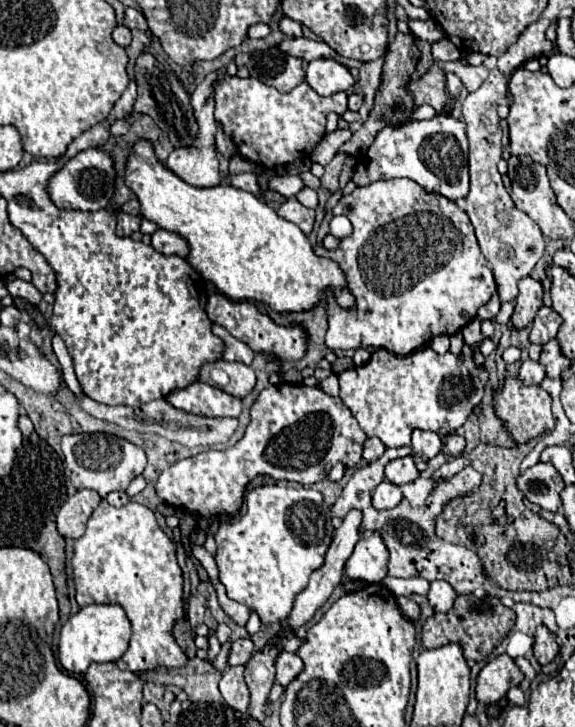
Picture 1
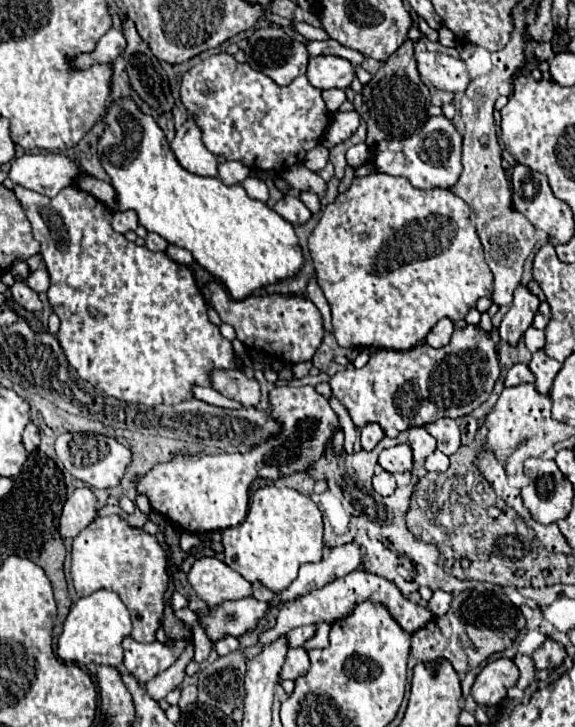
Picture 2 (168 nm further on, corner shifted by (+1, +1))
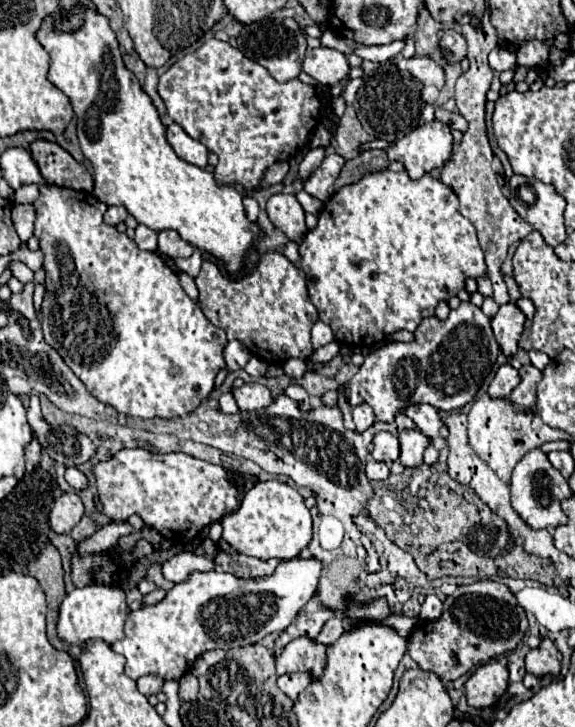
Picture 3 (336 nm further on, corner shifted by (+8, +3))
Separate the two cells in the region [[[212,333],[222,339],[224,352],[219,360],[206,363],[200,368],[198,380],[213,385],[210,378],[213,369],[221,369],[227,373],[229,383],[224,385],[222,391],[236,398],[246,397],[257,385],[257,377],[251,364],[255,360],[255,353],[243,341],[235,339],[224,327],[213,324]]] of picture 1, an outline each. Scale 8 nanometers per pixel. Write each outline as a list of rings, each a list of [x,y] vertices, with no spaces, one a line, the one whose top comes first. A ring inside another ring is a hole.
[[[213,324],[211,328],[212,333],[222,339],[224,343],[224,352],[220,358],[221,360],[245,363],[245,365],[251,366],[253,360],[255,360],[255,353],[246,343],[235,339],[231,333],[228,333],[224,327],[218,324]]]
[[[221,359],[203,365],[199,371],[198,380],[215,386],[214,381],[210,378],[213,369],[221,369],[227,373],[229,383],[221,387],[222,391],[229,395],[234,395],[236,398],[246,397],[257,385],[257,377],[252,366]]]

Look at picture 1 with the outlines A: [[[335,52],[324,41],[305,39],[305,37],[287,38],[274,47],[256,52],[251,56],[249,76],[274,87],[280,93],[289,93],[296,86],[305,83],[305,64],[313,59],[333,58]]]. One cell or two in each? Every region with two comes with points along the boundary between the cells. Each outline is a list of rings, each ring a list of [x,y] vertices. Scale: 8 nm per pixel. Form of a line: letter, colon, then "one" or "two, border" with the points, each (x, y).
A: two, border (274, 46), (290, 55), (305, 63)

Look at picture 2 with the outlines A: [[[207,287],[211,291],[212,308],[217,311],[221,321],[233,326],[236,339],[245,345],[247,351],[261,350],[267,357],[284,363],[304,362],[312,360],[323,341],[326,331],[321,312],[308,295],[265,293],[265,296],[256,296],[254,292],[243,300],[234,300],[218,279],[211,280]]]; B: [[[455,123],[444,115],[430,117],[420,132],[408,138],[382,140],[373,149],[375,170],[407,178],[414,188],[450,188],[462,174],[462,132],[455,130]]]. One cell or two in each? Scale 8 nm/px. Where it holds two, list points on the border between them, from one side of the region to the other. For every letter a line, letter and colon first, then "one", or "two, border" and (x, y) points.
A: one
B: one

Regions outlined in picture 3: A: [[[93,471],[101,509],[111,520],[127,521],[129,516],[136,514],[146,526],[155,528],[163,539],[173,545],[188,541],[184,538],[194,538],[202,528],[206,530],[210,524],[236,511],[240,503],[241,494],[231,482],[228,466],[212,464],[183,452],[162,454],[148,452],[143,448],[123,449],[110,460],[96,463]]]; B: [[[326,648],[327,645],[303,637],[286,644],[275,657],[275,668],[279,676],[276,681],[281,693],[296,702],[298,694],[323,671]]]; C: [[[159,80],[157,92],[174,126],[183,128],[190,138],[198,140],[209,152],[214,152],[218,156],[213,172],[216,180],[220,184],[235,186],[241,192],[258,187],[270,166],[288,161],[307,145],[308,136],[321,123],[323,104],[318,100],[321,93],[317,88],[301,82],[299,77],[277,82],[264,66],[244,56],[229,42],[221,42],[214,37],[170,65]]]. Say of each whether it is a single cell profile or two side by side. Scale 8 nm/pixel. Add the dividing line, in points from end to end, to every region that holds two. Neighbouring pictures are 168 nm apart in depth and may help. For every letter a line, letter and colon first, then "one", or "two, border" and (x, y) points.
A: one
B: two, border (279, 677), (284, 673), (293, 671), (303, 672), (306, 670), (313, 677)
C: one

